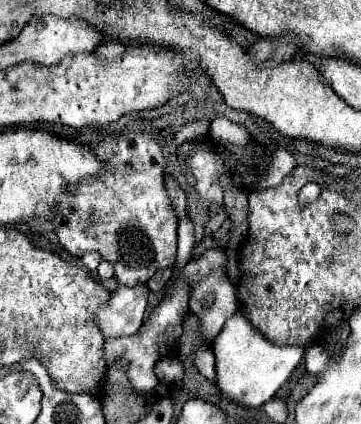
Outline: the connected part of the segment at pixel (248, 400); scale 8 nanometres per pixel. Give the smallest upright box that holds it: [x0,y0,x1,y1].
[212,310,304,408]

